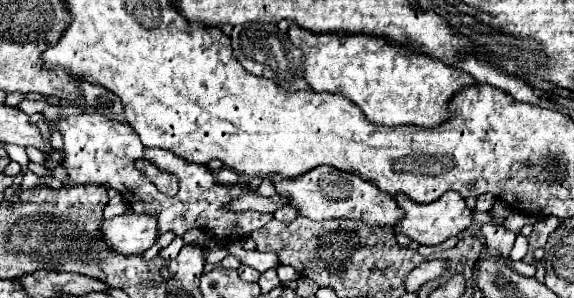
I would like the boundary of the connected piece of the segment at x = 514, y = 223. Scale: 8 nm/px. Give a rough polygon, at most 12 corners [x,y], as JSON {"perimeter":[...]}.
{"perimeter":[[522,212],[508,214],[504,228],[520,232],[522,226],[534,224],[536,218]]}

